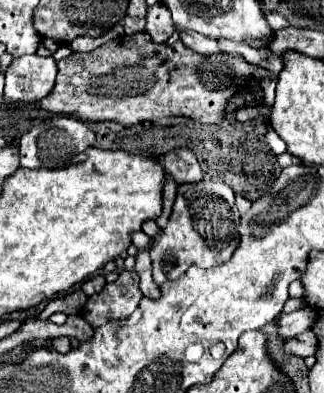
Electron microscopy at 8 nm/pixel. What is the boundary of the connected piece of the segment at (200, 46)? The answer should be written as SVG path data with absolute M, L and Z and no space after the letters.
M176 28L176 30L180 32L180 40L182 40L182 42L184 42L188 48L196 50L198 54L210 56L210 54L218 52L216 40L210 40L210 38L202 36L202 34L196 34L196 32L190 32L190 30L180 30L180 28Z

